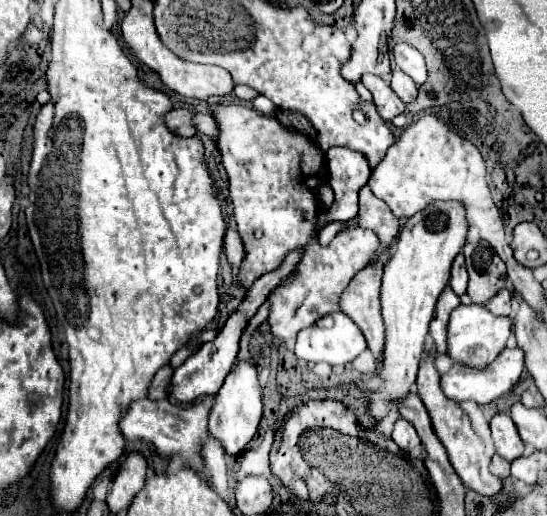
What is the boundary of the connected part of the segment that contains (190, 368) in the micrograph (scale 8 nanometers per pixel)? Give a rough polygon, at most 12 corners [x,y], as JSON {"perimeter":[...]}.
{"perimeter":[[290,253],[262,275],[218,337],[174,373],[172,397],[190,403],[216,393],[238,355],[248,319],[270,285],[296,265]]}

